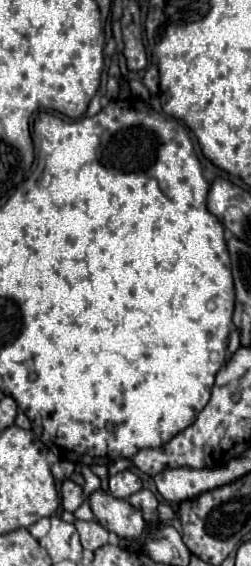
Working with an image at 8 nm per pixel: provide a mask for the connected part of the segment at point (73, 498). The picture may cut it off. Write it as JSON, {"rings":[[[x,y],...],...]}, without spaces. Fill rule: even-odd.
{"rings":[[[65,480],[60,489],[61,506],[74,513],[83,503],[83,488],[72,480]]]}

